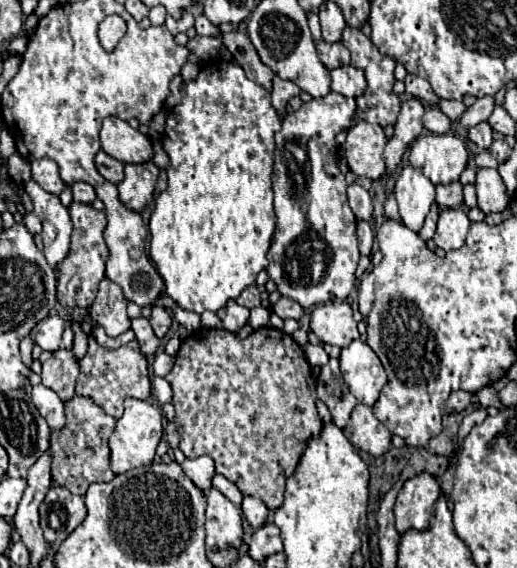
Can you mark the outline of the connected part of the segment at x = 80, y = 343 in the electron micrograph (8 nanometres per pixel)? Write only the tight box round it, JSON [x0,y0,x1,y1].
[70,320,88,360]

